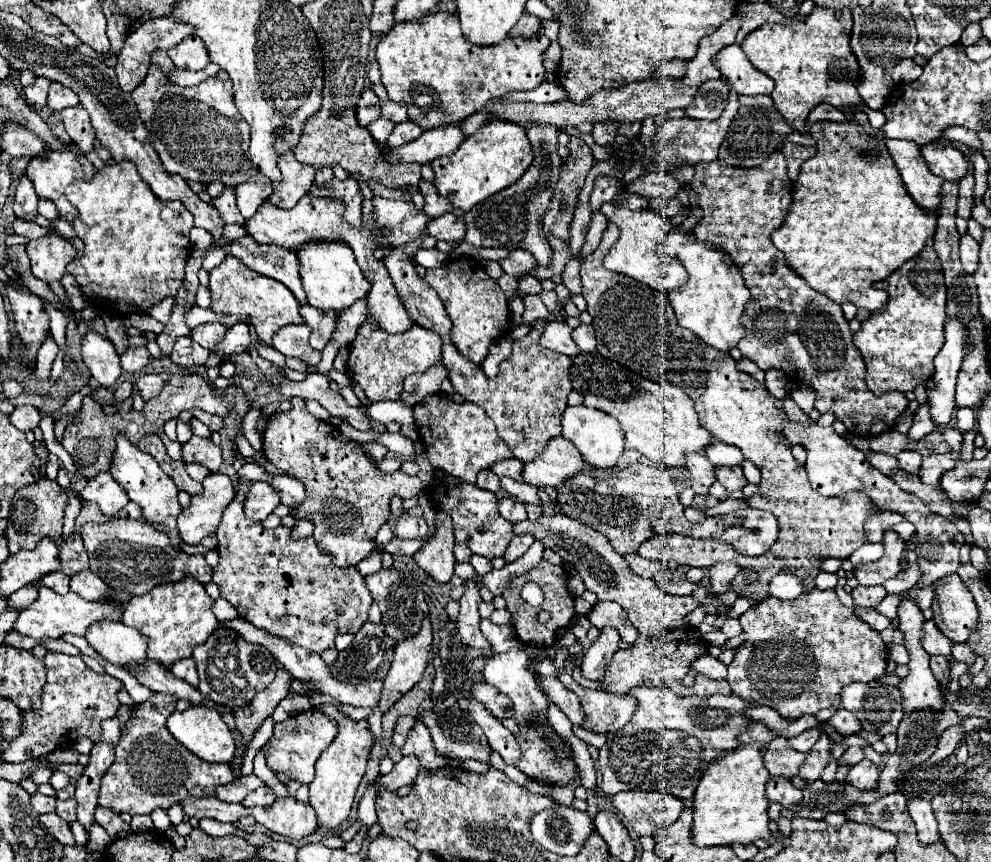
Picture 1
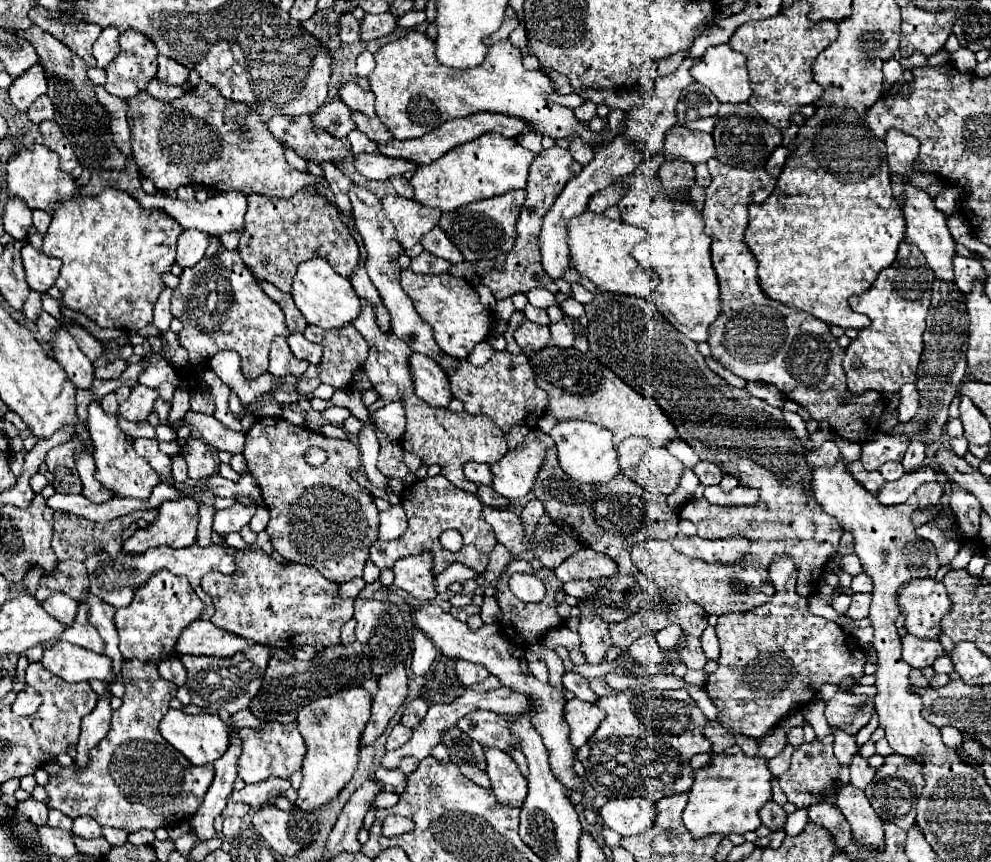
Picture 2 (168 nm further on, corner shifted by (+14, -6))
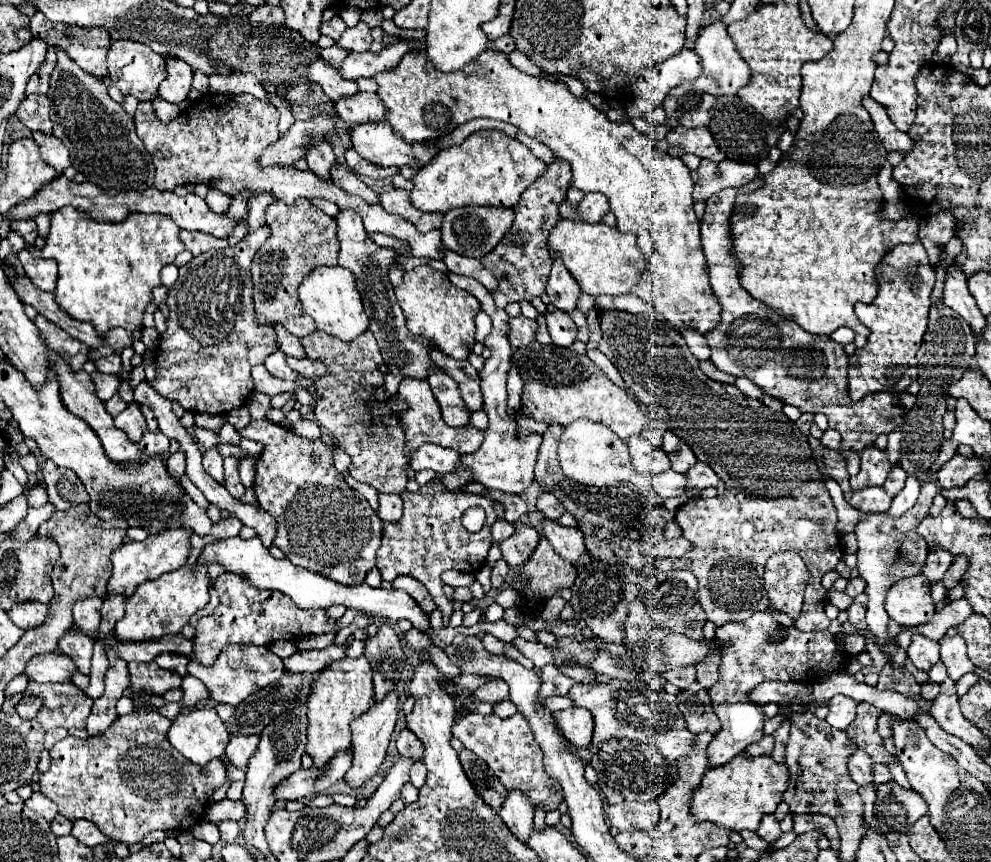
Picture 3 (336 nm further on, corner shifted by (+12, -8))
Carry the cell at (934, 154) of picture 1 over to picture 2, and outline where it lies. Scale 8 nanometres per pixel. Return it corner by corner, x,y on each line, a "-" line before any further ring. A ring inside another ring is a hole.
890,130
884,140
888,146
890,172
912,176
914,174
912,166
914,160
918,158
918,140
900,130

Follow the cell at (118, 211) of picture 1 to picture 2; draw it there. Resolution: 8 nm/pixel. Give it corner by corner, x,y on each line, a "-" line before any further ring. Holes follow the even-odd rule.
106,188
94,198
70,198
60,202
44,236
42,252
62,260
56,288
62,292
62,304
66,308
84,314
100,328
140,330
152,322
154,302
164,290
160,276
168,272
176,260
176,242
180,232
182,226
176,226
168,214
159,210
144,210
126,192

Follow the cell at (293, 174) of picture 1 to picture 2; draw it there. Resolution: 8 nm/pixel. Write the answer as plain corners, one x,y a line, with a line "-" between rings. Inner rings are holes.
200,80
198,86
174,102
160,102
148,92
140,92
128,104
132,154
140,172
162,192
176,190
182,184
196,184
216,192
236,190
246,196
256,192
260,196
288,200
298,190
314,184
336,206
328,182
322,176
298,172
286,162
284,146
260,122
258,112
248,110
248,104
222,98
206,80

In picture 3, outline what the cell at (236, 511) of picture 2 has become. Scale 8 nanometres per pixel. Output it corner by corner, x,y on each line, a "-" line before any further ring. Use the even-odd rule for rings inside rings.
228,516
228,518
222,518
220,522
216,522
212,526
210,534
206,534
206,536
194,534
194,536
191,536
190,544
192,550
182,568
140,584
136,588
136,592
130,596
130,600
126,602
124,618
116,622
118,640
122,640
122,642
150,642
150,640
160,640
162,636
180,634
182,628
188,624
190,616
200,612
208,604
210,578
208,578
207,569
203,566
198,566
198,556
206,544
212,544
214,540
224,540
224,538
230,538
230,536
238,536
242,526
244,524
236,516

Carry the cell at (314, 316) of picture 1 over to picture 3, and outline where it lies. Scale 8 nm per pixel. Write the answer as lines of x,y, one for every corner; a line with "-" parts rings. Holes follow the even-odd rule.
290,356
288,364
290,364
292,370
296,370
298,374
302,374
304,378
316,380
322,374
326,374
326,364
322,360
314,360
314,358
308,358
308,356
304,356
304,358
292,358

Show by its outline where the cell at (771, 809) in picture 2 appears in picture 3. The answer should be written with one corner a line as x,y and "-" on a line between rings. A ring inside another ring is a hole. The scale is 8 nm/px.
768,814
768,816
764,816
762,818
762,822
760,822
760,828
756,830
768,844
772,844
772,842
776,842
780,836
782,836
782,830
780,830
780,822
776,820
776,816
774,814

